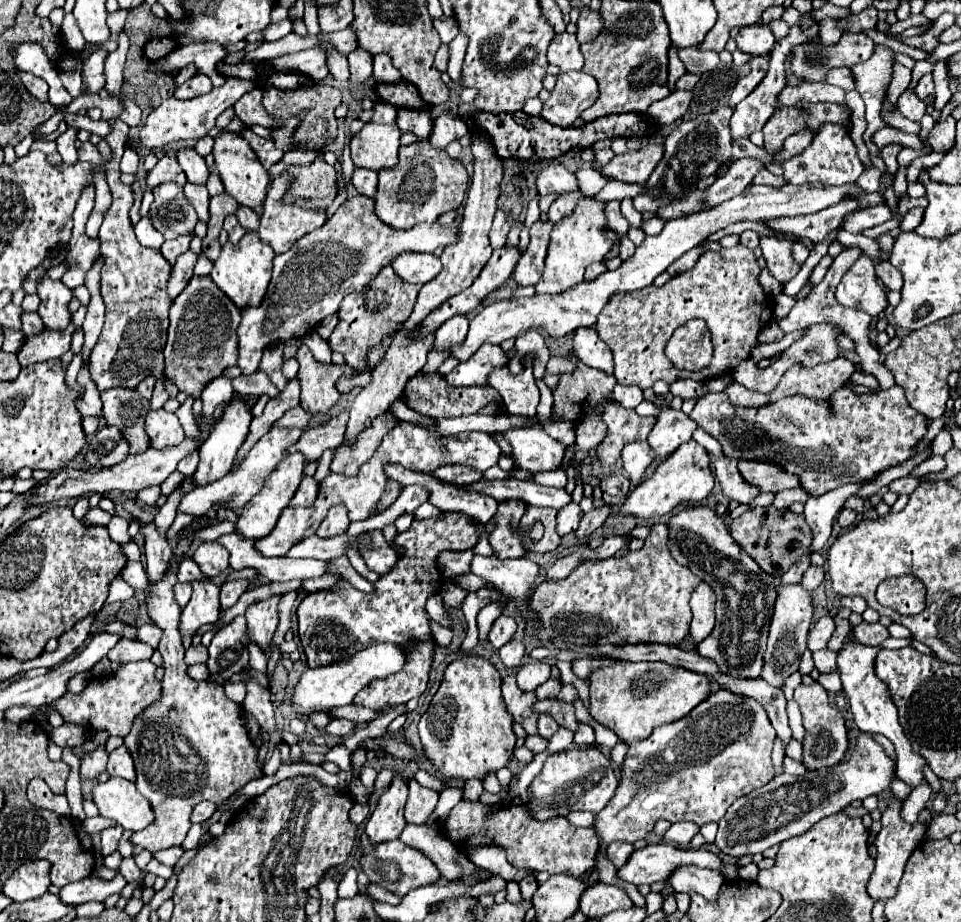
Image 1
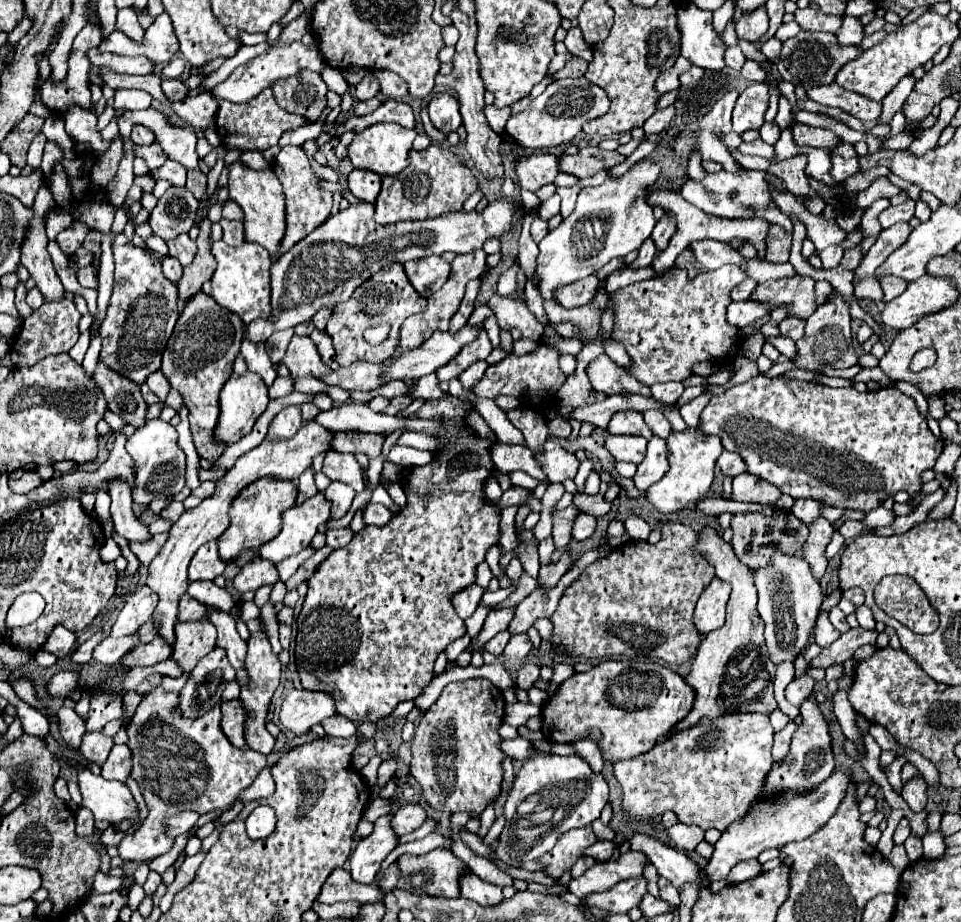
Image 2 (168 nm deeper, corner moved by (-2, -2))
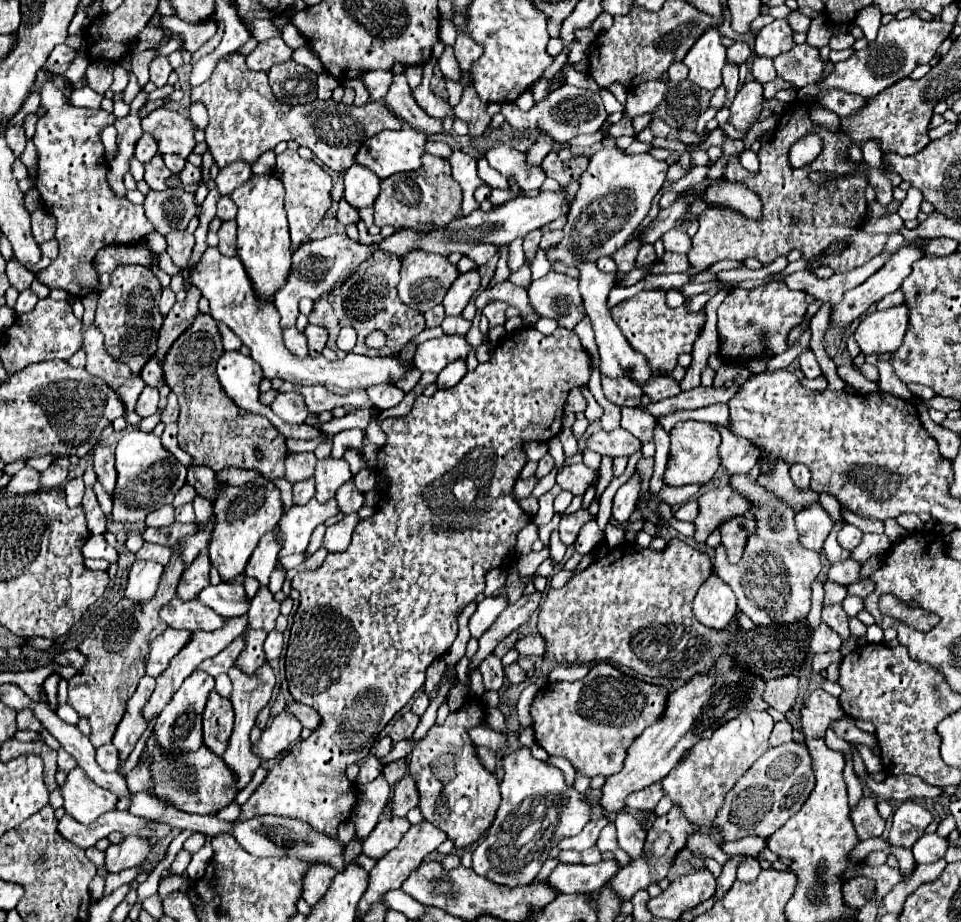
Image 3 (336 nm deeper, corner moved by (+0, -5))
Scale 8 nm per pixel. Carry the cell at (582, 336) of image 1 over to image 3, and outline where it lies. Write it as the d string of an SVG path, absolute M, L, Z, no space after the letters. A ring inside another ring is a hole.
M602 376L602 388L604 388L604 396L614 402L616 406L638 406L640 398L642 398L642 390L626 376L622 378L610 378L610 376Z

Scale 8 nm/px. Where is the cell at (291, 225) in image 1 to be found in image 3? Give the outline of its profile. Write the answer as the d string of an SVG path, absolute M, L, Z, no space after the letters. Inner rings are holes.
M284 150L282 154L276 156L276 168L274 168L274 176L278 180L282 180L284 188L286 188L286 214L288 214L288 222L290 222L290 236L292 236L292 246L298 248L302 242L308 240L308 236L312 234L312 230L324 220L328 208L332 206L332 178L330 174L318 166L312 160L304 160L298 156L298 152L292 150Z

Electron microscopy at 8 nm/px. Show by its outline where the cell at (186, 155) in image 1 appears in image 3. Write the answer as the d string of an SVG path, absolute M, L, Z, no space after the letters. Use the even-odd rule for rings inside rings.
M168 108L152 110L140 124L144 132L154 136L162 154L180 154L186 160L196 146L194 124Z

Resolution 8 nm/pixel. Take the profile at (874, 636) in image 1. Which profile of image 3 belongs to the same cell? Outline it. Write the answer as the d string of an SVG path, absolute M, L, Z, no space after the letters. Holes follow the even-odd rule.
M794 674L772 678L766 684L764 700L768 704L772 704L772 708L780 710L782 714L786 714L788 710L794 708L796 696L798 696L798 676L794 676Z

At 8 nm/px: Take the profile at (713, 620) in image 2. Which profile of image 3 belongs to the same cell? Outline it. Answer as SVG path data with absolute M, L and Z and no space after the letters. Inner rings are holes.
M710 576L694 598L694 616L708 628L724 630L736 612L732 588L718 576Z

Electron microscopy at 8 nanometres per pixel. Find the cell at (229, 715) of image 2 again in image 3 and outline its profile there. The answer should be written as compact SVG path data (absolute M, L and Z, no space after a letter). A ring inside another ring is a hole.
M212 692L208 696L208 704L204 710L204 744L210 746L218 756L222 756L228 748L230 732L234 728L234 710L228 698Z

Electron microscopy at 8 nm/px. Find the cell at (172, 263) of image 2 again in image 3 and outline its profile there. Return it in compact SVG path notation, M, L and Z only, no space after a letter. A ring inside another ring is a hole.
M164 288L162 290L162 298L160 298L160 312L162 312L162 316L168 314L168 310L174 306L174 302L176 302L176 294L172 292L172 288Z

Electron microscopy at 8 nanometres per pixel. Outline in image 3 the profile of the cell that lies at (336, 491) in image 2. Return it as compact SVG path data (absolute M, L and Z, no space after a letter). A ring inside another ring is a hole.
M326 458L320 460L316 464L316 500L318 502L328 502L330 498L334 498L336 490L350 478L350 468L346 460L334 460L334 458Z

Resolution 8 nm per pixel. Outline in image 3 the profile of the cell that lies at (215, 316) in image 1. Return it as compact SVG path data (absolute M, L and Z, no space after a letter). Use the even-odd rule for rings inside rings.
M198 314L196 318L194 318L194 322L192 322L192 326L186 330L186 332L182 332L182 336L178 336L178 340L170 346L170 350L168 350L168 354L166 354L166 360L162 362L162 370L164 370L164 380L166 380L166 384L170 386L170 390L178 396L178 402L180 402L180 418L178 418L178 442L180 442L180 448L182 450L186 450L192 458L194 458L194 464L198 466L198 464L204 464L204 466L210 466L214 472L218 472L218 470L222 470L222 468L246 468L246 470L258 470L258 472L262 472L266 478L280 478L280 476L284 476L284 460L286 460L286 438L274 428L274 424L266 418L266 416L250 416L248 412L244 414L240 408L234 408L234 404L230 404L230 400L226 400L226 394L222 392L222 386L218 384L218 378L216 378L216 362L218 362L218 358L224 354L224 346L222 346L222 336L220 336L220 332L218 332L218 322L212 318L212 316L208 316L208 314Z

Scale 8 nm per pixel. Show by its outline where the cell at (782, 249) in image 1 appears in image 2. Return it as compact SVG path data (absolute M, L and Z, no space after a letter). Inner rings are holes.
M796 275L790 279L766 281L754 287L750 301L764 303L766 309L786 307L788 317L806 319L816 311L814 285L816 285L814 279L802 277L802 275Z

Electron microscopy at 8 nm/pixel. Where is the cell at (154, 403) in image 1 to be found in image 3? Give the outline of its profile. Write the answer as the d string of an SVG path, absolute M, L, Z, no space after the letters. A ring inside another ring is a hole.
M150 360L150 364L146 364L144 372L140 374L140 378L142 378L148 386L160 390L162 384L164 384L164 374L162 374L162 366L160 366L160 362L158 362L158 360Z

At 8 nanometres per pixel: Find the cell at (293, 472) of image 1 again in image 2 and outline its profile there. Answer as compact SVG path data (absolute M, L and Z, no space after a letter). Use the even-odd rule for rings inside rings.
M266 477L266 479L256 479L248 487L244 487L242 493L236 495L228 511L230 527L218 539L218 553L222 561L230 563L244 549L258 549L260 545L274 539L282 529L282 513L290 509L294 501L296 501L296 487L292 481L276 481L272 477Z

